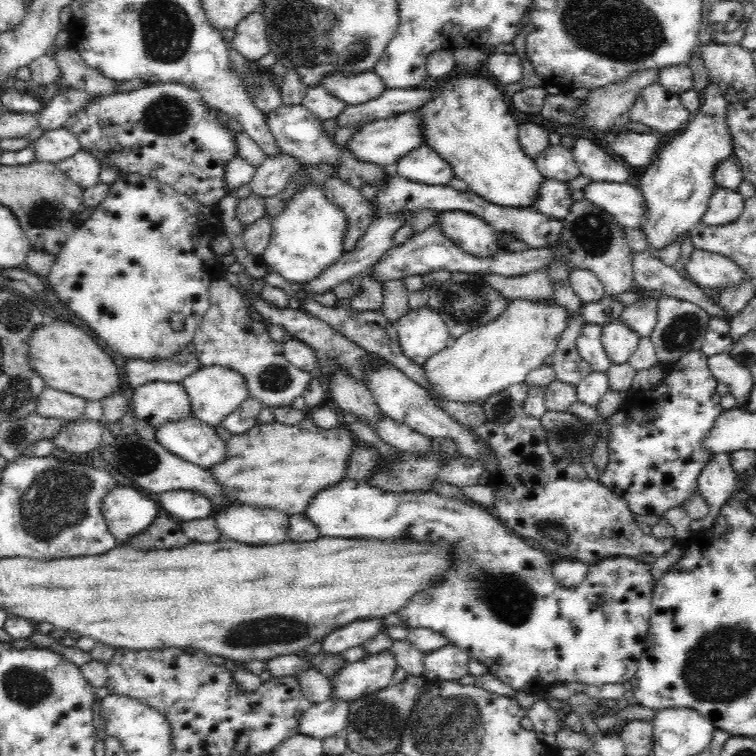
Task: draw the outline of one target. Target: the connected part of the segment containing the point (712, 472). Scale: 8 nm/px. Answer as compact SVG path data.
M728 453L712 456L697 480L697 492L708 505L708 513L702 520L691 522L690 530L699 533L713 525L715 518L732 497L736 489L738 475L731 468L731 456Z

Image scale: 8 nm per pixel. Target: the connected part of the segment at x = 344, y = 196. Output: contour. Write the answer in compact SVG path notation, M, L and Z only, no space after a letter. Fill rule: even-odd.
M335 176L330 177L323 184L322 189L324 189L324 197L328 198L328 201L335 206L339 206L347 216L343 249L348 252L356 246L361 234L366 232L366 228L372 222L375 213L371 208L371 203L368 199L362 197L358 188L350 186L347 182Z

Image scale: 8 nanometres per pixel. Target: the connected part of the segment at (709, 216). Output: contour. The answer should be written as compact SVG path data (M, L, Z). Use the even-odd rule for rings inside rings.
M715 185L708 200L708 209L700 221L708 226L730 224L743 212L744 202L735 189Z

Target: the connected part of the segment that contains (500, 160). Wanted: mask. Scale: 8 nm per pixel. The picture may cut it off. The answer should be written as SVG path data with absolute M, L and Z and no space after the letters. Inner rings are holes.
M462 71L460 73L462 76L454 73L454 78L446 80L446 82L424 85L424 87L428 86L430 98L422 106L412 110L412 113L418 115L418 121L422 125L424 144L432 147L436 154L444 158L450 165L453 175L464 180L468 189L476 193L477 196L500 207L530 208L534 200L538 198L538 190L544 181L544 176L538 170L535 160L520 149L519 125L514 122L510 108L504 102L503 92L496 87L496 82L491 82L482 74L470 74Z

